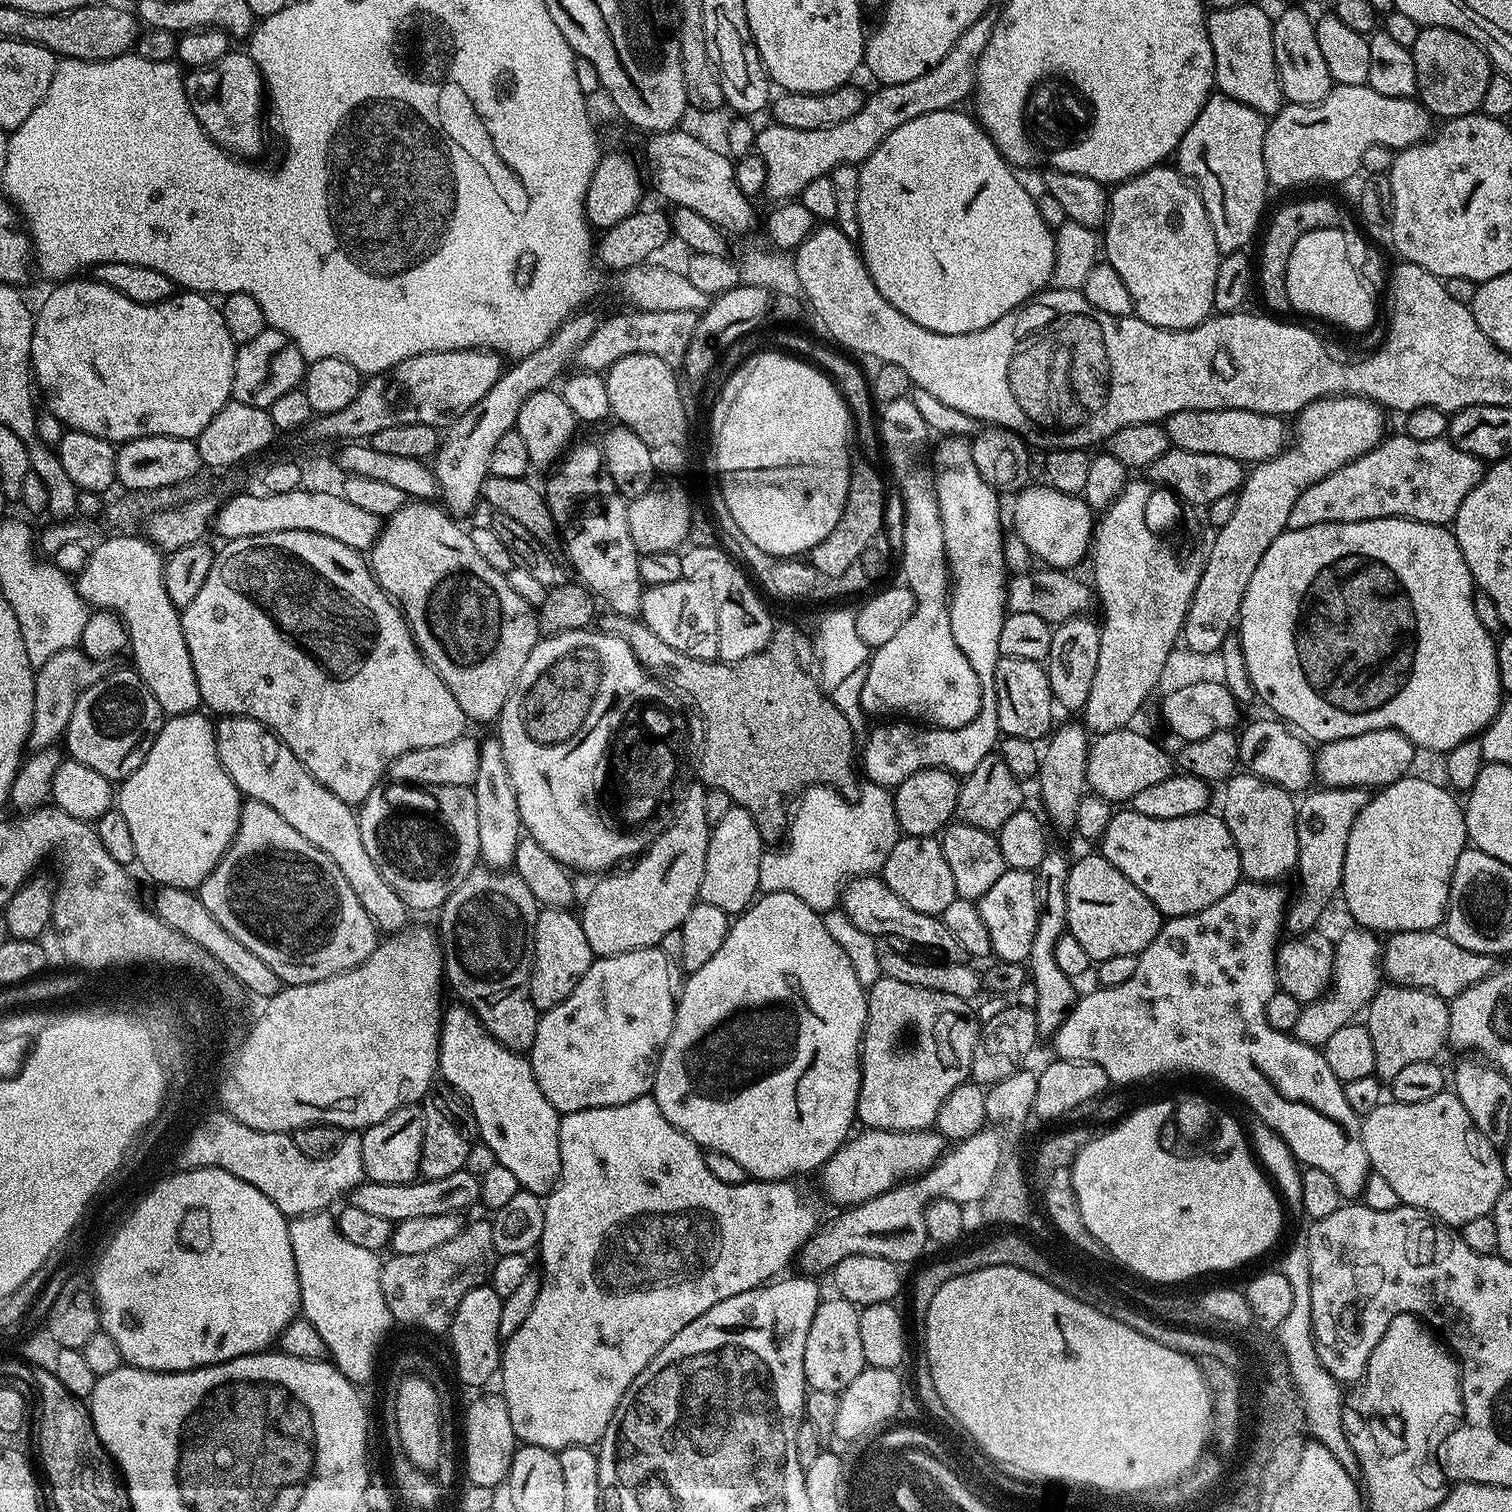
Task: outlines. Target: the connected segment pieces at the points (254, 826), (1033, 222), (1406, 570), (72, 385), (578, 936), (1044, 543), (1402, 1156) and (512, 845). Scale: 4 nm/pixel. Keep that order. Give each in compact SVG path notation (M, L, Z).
M249 799L243 801L236 839L230 846L226 846L224 859L218 862L216 869L200 883L198 895L202 906L206 906L206 910L210 910L214 922L218 922L218 926L222 926L222 930L226 930L226 935L236 939L236 944L246 946L246 950L250 950L250 954L258 954L258 959L266 962L267 968L274 970L274 974L278 974L280 981L288 986L313 984L339 972L344 972L348 968L357 968L363 960L370 958L370 954L378 943L378 935L376 936L378 925L373 916L366 912L362 902L358 902L358 894L354 894L354 890L350 890L350 882L346 882L346 878L342 878L342 870L338 870L338 866L334 866L331 858L322 850L318 850L318 846L306 842L306 838L302 838L302 834L298 834L298 830L294 830L294 826L290 826L290 822L286 822L286 818L282 818L282 814L278 814L278 810L270 810L270 806L266 806L266 802Z
M964 110L931 112L922 114L904 125L898 126L881 144L870 153L868 159L859 165L860 185L858 186L858 202L856 203L856 222L858 225L858 248L864 257L864 265L868 268L874 286L893 304L901 314L910 318L918 326L943 336L977 332L1002 318L1010 310L1019 308L1031 301L1036 293L1049 287L1054 270L1054 250L1056 237L1053 229L1042 222L1042 214L1038 214L1038 206L1034 196L1020 185L1007 160L1000 155L995 142L979 123Z
M1391 516L1353 524L1319 524L1285 530L1273 542L1270 550L1262 554L1262 562L1258 562L1258 570L1254 570L1244 601L1240 603L1238 635L1246 658L1248 677L1252 680L1257 697L1261 701L1264 699L1281 721L1287 722L1305 737L1313 736L1316 742L1341 740L1363 732L1393 728L1416 748L1429 748L1447 754L1454 746L1479 737L1495 720L1502 703L1498 644L1493 633L1488 632L1478 620L1476 597L1472 571L1458 546L1456 533L1443 524L1427 524Z
M68 278L57 283L56 288L34 312L32 325L32 374L35 383L44 391L44 400L48 403L47 411L57 416L61 424L68 430L79 430L91 436L103 436L105 440L112 441L113 445L127 444L128 441L147 436L169 436L170 438L186 438L196 440L206 426L222 410L225 404L232 400L232 387L234 386L234 358L236 357L237 341L232 339L230 330L224 321L223 311L208 301L207 295L191 290L173 294L169 300L160 304L139 304L131 300L126 294L112 288L111 284L89 278Z
M545 907L530 928L530 971L526 976L526 987L529 1000L538 1010L547 1010L566 999L594 959L579 919L570 913Z
M1047 482L1029 483L1015 493L1016 501L1012 504L1012 524L1016 527L1015 539L1022 541L1031 552L1031 555L1041 565L1061 570L1075 569L1080 559L1089 555L1094 544L1094 513L1080 496L1071 496L1062 490L1052 487Z
M1442 1091L1427 1102L1381 1102L1370 1115L1363 1117L1360 1141L1368 1155L1371 1171L1390 1182L1401 1205L1412 1210L1421 1208L1432 1215L1429 1217L1445 1226L1463 1226L1474 1218L1489 1215L1498 1198L1504 1193L1504 1161L1497 1145L1492 1144L1479 1132L1466 1107L1451 1091Z
M499 739L484 740L480 746L480 765L475 782L478 798L478 842L480 859L489 869L508 870L515 862L516 848L522 839L522 825L518 814L518 802L510 774L504 765L504 755Z

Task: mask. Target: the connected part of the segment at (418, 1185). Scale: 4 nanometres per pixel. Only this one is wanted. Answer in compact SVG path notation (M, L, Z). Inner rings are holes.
M463 1170L437 1180L417 1179L410 1184L391 1184L365 1179L347 1193L347 1203L353 1208L363 1210L393 1222L406 1218L422 1218L426 1214L436 1214L455 1209L456 1204L476 1204L480 1198L480 1182L475 1176Z

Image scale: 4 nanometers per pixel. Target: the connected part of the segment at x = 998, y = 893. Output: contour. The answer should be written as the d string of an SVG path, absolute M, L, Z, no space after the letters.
M1008 868L986 890L986 894L978 901L978 907L982 914L982 922L990 930L990 946L993 953L1004 959L1005 965L1020 964L1027 961L1034 942L1039 910L1036 908L1035 898L1036 877L1031 871L1022 868Z

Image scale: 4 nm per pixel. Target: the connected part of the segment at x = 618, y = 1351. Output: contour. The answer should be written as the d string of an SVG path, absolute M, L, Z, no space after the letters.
M651 1095L639 1096L634 1102L626 1102L618 1106L610 1106L609 1108L587 1108L586 1110L578 1110L577 1112L569 1112L560 1117L560 1176L556 1179L556 1186L548 1193L544 1200L544 1229L542 1230L542 1238L538 1245L538 1253L540 1252L540 1260L544 1263L542 1267L542 1275L540 1278L540 1289L538 1290L538 1298L534 1298L534 1310L530 1310L530 1314L526 1314L526 1320L518 1326L512 1336L507 1337L503 1341L502 1351L500 1353L500 1366L498 1369L498 1381L504 1389L502 1395L508 1413L510 1414L510 1426L517 1441L521 1445L533 1444L534 1446L542 1446L548 1448L552 1452L560 1453L564 1448L578 1448L581 1446L592 1446L603 1437L606 1426L612 1417L612 1411L618 1406L618 1402L622 1398L622 1394L630 1386L630 1382L638 1375L644 1367L650 1362L650 1358L654 1354L658 1354L658 1350L662 1350L662 1346L666 1342L670 1342L670 1338L674 1338L674 1334L678 1334L678 1330L682 1330L684 1324L689 1324L694 1318L701 1316L703 1312L708 1310L710 1306L714 1306L718 1302L722 1302L726 1298L730 1298L734 1294L742 1294L749 1292L751 1288L759 1288L769 1278L775 1277L780 1266L787 1262L788 1258L793 1257L794 1251L799 1249L800 1245L808 1239L810 1235L810 1227L808 1228L808 1212L799 1204L793 1192L788 1189L789 1185L784 1182L745 1182L743 1184L726 1184L718 1182L718 1178L714 1178L714 1174L710 1174L710 1170L706 1170L706 1164L701 1149L696 1145L690 1137L682 1134L673 1124L666 1122L656 1105L656 1101Z

